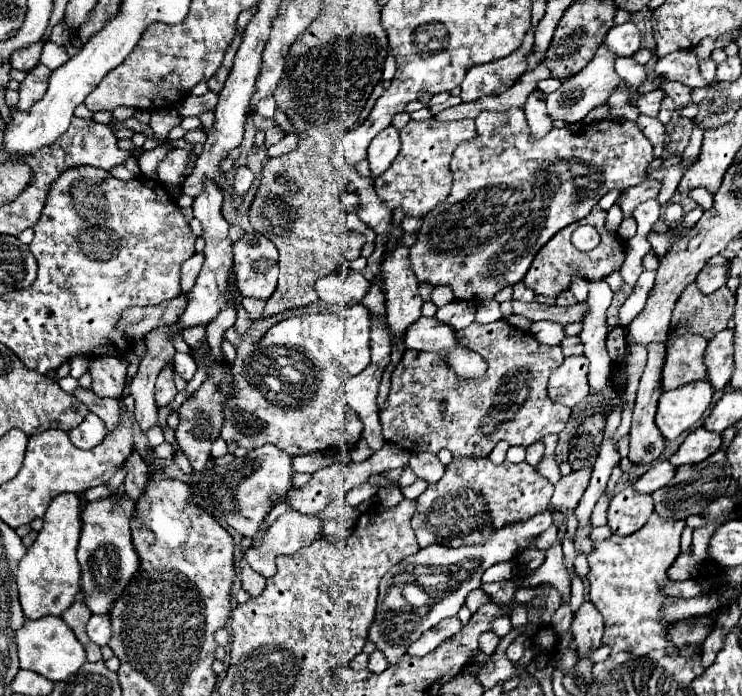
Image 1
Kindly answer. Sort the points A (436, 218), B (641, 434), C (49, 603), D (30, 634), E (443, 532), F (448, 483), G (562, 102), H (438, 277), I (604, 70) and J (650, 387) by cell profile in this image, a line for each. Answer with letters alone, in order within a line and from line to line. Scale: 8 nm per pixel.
A H
B J
C
D
E F
G I

